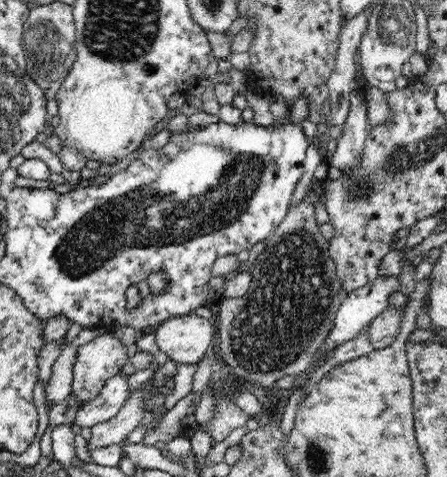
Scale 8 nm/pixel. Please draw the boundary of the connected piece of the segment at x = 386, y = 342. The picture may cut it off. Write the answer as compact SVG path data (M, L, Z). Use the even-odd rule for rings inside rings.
M390 305L368 324L370 343L374 348L386 348L397 338L403 320L403 316L398 312L400 308Z

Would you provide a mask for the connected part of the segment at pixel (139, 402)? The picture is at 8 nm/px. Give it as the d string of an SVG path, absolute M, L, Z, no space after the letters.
M172 359L165 361L164 365L151 376L150 384L143 389L138 387L129 394L128 400L121 406L116 416L91 426L92 435L89 443L86 443L87 451L111 444L122 444L136 427L148 419L149 412L146 411L148 399L171 394L172 388L164 383L164 378L175 378L178 374L178 365L180 364L176 367Z

